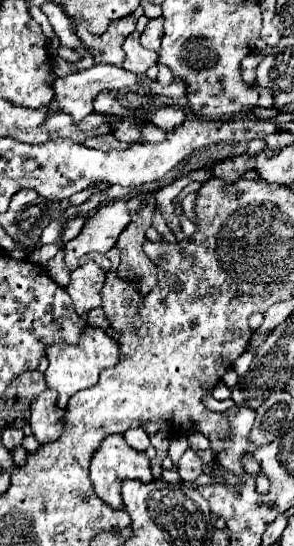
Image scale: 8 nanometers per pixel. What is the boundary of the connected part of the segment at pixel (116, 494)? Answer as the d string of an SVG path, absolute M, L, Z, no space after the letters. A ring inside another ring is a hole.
M110 435L106 441L102 441L102 447L94 453L92 457L92 465L90 465L90 479L94 485L96 495L112 509L124 509L122 503L122 495L120 495L120 487L124 479L138 479L140 483L150 483L152 477L152 469L150 469L150 459L146 457L146 453L134 451L126 441L124 435Z

